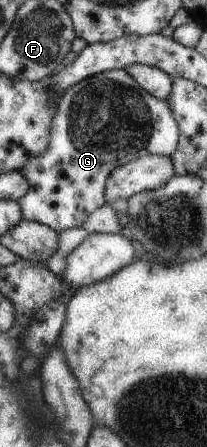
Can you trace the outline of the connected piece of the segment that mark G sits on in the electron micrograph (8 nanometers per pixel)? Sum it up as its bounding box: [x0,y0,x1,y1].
[16,68,178,233]

